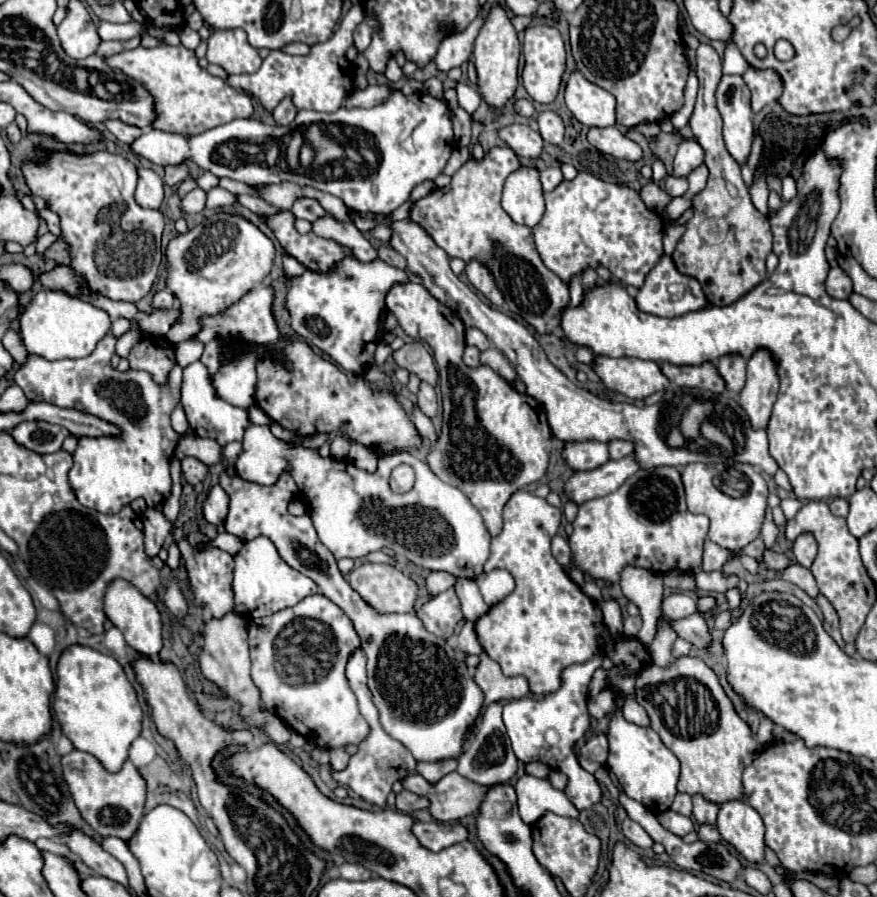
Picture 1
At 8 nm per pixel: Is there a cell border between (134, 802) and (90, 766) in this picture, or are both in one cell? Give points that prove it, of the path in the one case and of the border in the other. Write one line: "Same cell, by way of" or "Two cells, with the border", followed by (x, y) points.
Same cell, by way of (111, 782)

